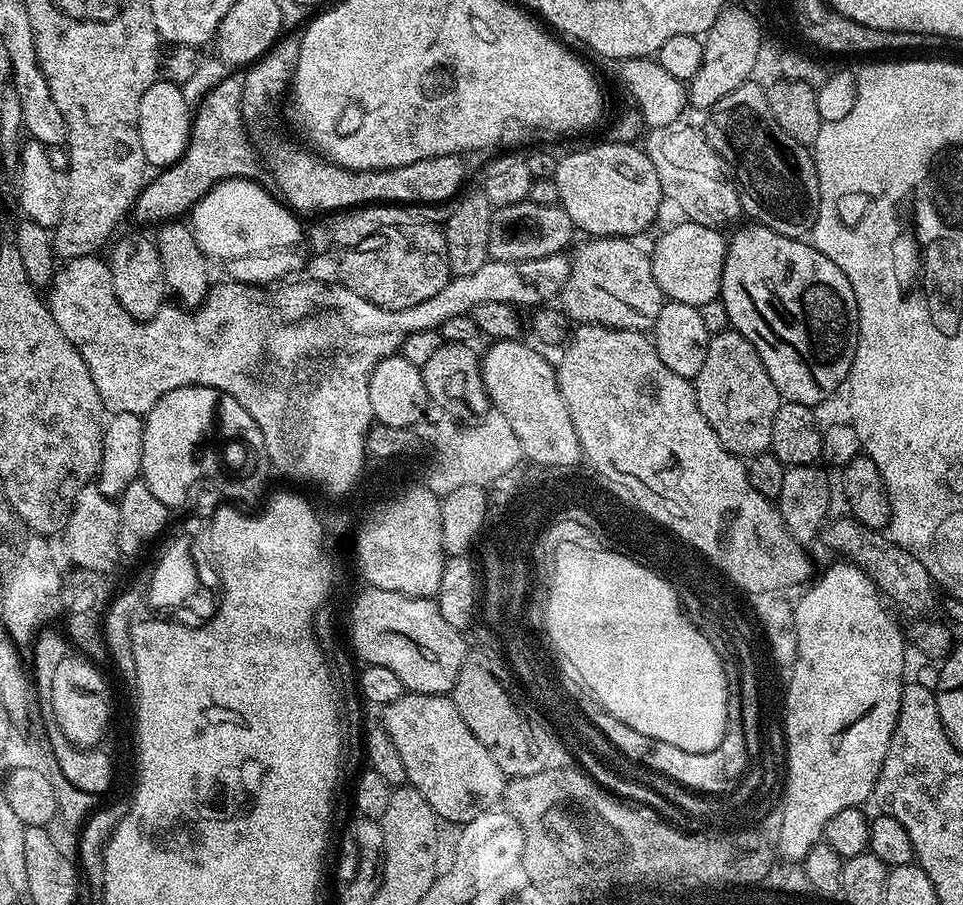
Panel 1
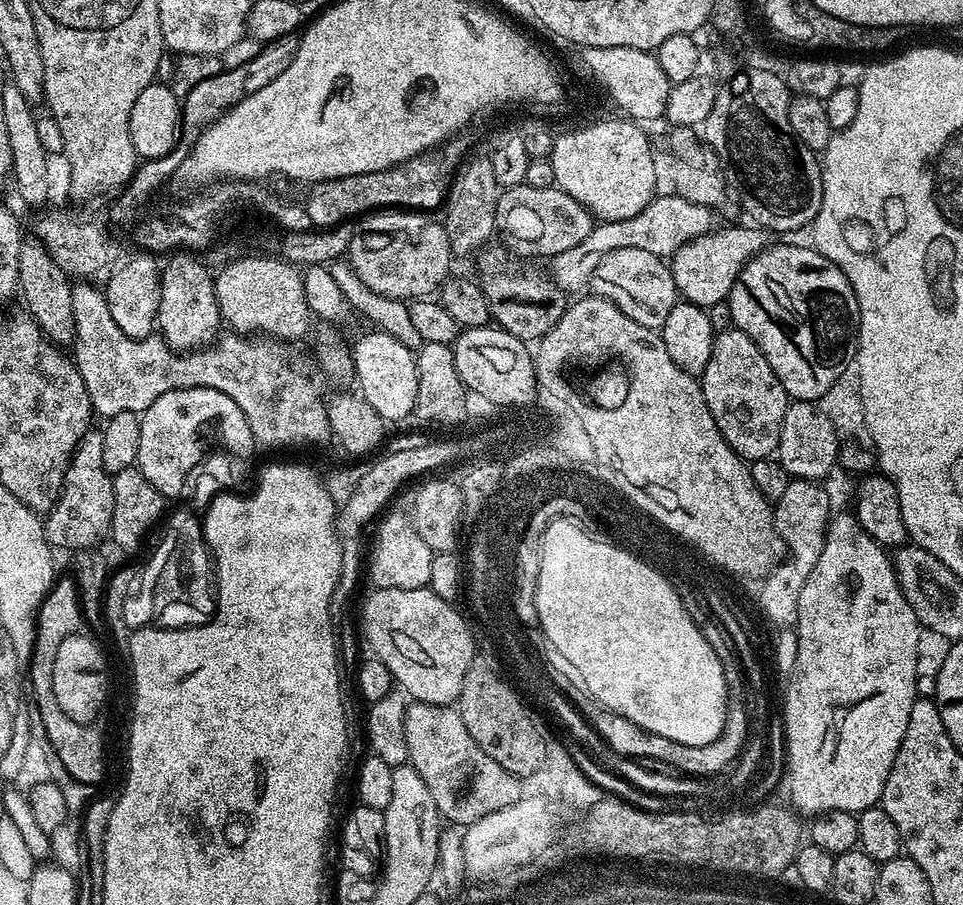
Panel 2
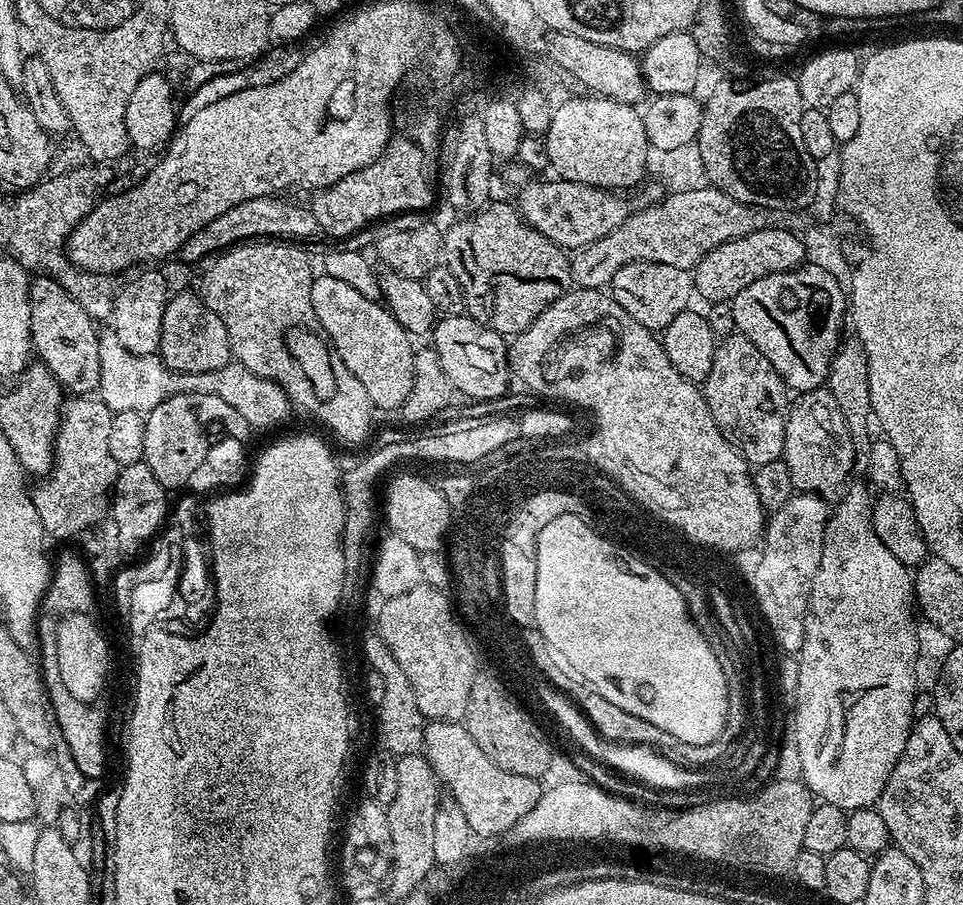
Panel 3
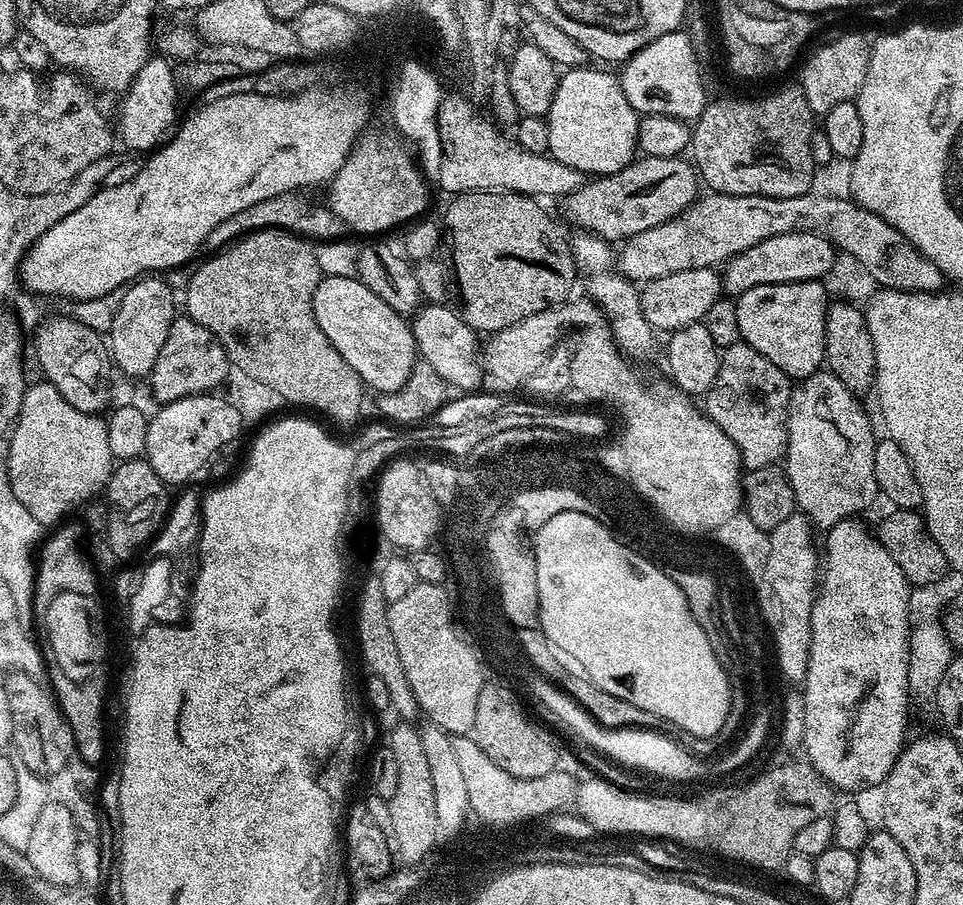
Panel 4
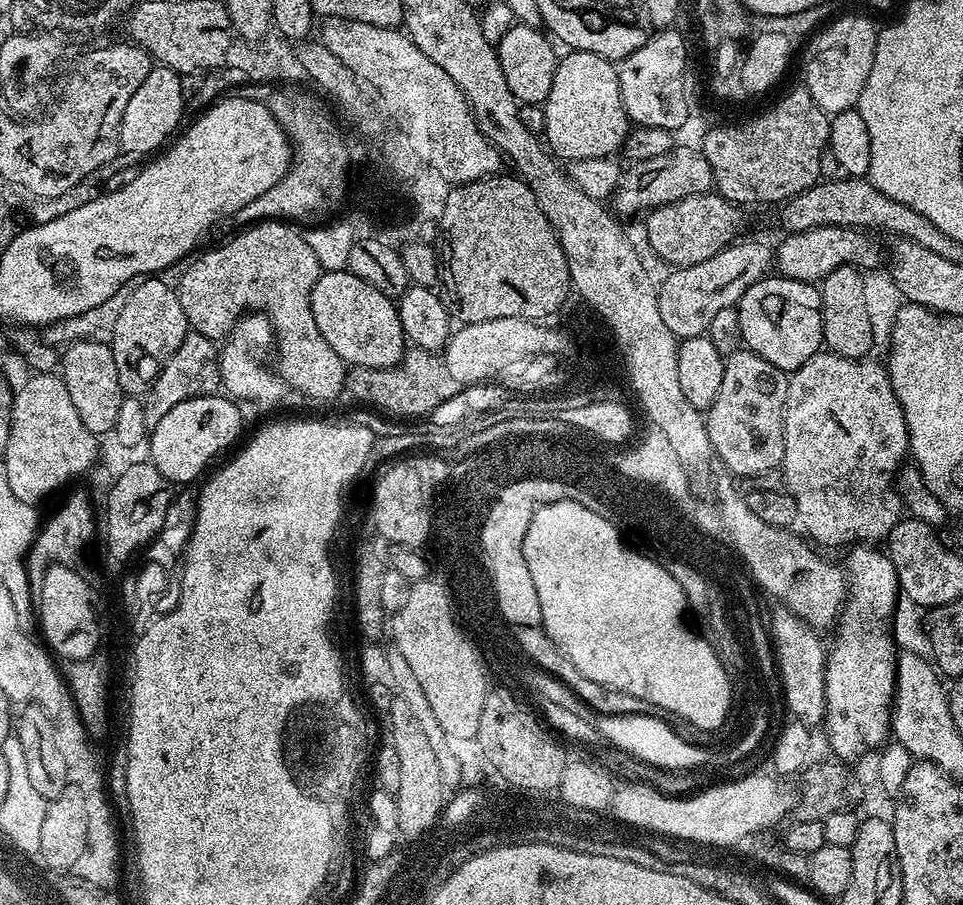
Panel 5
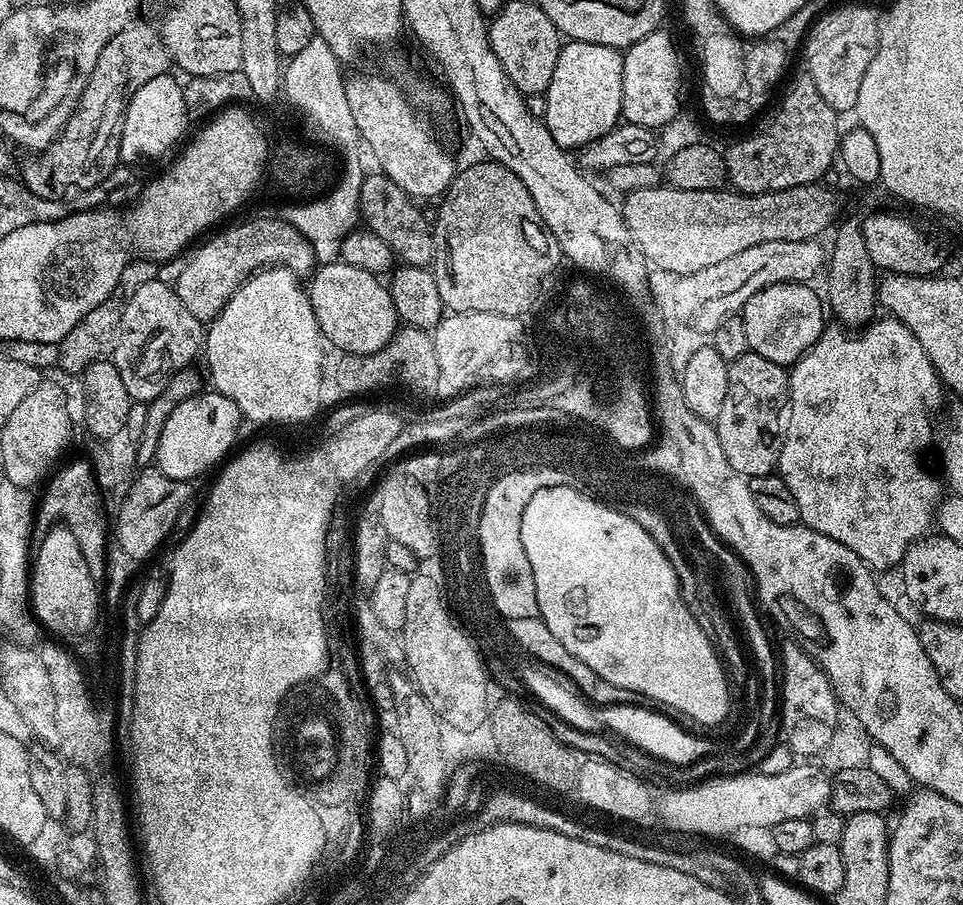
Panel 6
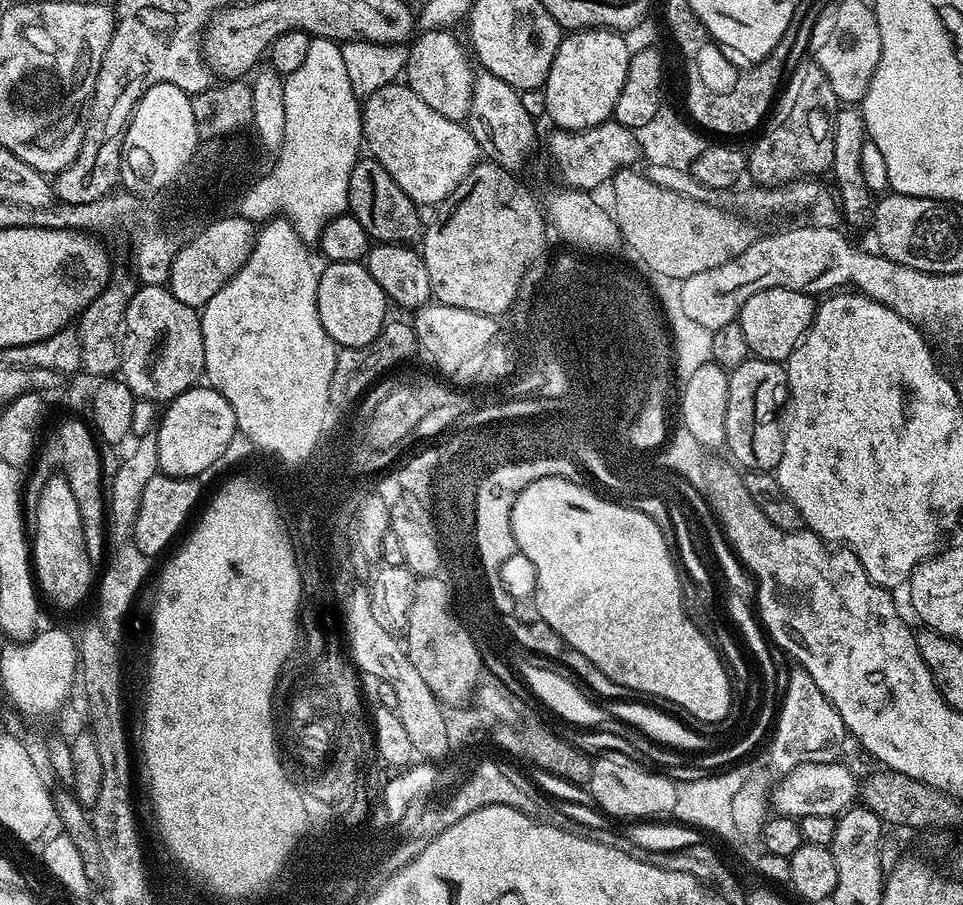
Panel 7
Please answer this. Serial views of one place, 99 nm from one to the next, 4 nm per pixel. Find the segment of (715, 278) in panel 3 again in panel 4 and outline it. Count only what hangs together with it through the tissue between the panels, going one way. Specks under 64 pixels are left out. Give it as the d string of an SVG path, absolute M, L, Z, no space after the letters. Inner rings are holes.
M791 232L778 234L774 238L766 238L766 242L758 242L758 246L750 246L750 250L742 250L742 254L732 257L722 268L722 288L729 297L741 296L754 286L770 286L771 284L793 284L807 280L823 281L831 273L838 257L837 249L831 240L813 232Z

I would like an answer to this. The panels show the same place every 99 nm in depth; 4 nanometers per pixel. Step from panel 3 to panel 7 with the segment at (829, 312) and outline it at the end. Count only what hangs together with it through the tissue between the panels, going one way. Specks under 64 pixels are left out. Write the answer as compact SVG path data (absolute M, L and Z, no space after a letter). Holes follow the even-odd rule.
M789 288L762 290L758 294L754 294L754 298L746 298L738 322L742 326L742 334L746 334L746 346L749 353L757 360L787 361L789 354L800 344L800 339L807 334L808 327L811 326L812 320L816 317L817 307L817 301L807 292L799 292Z

